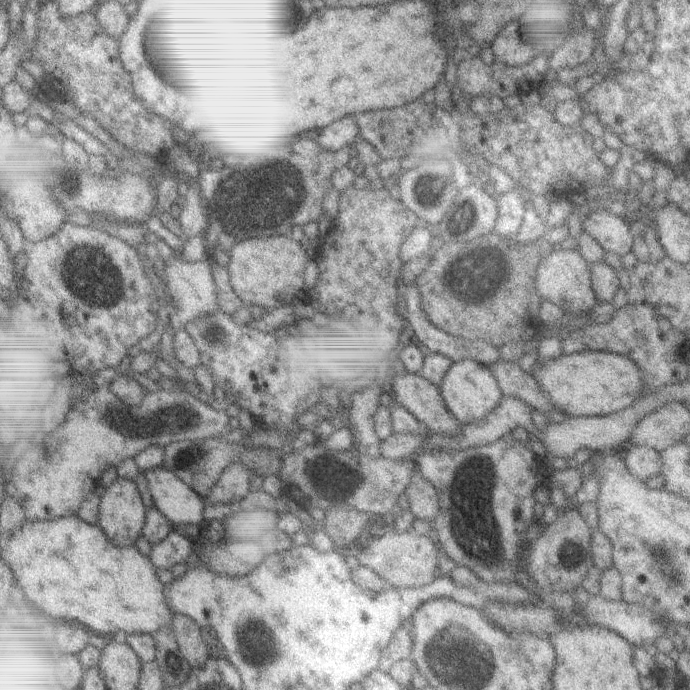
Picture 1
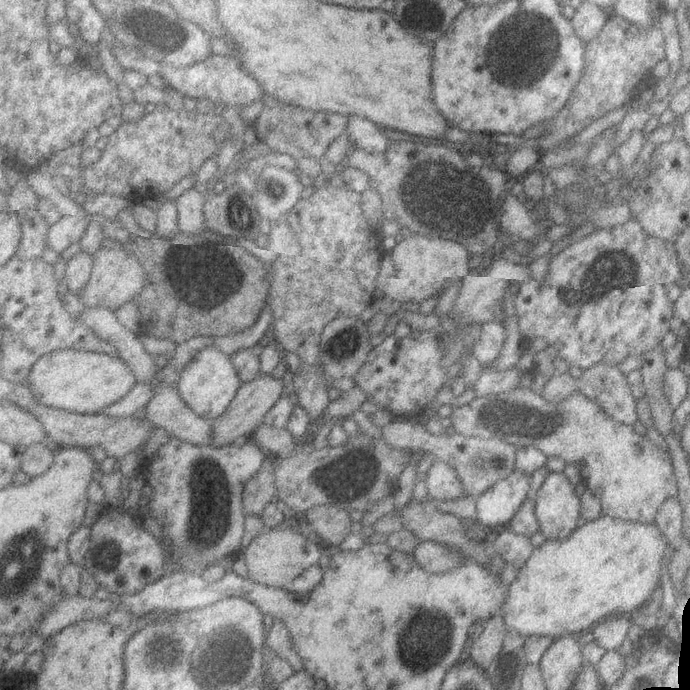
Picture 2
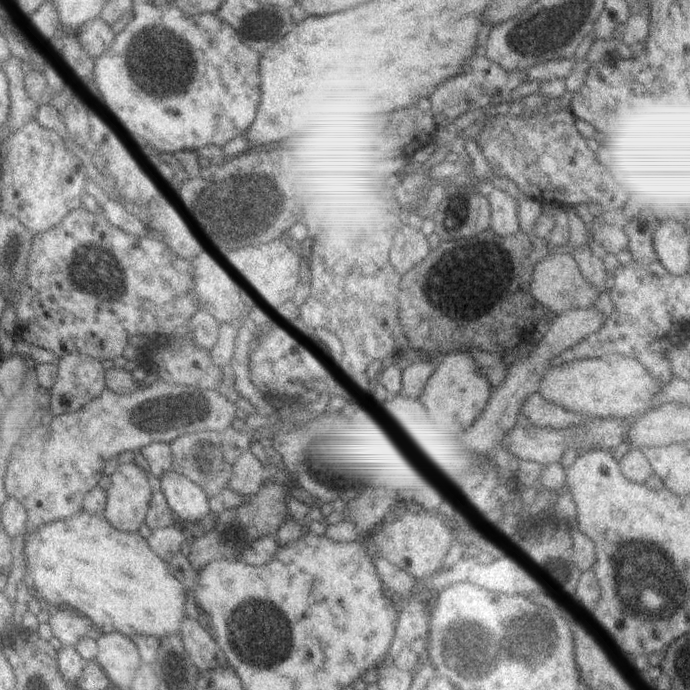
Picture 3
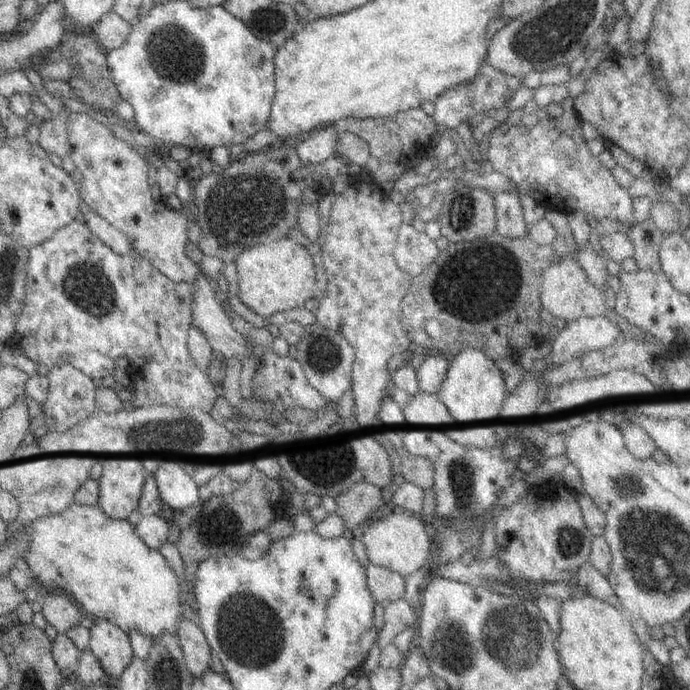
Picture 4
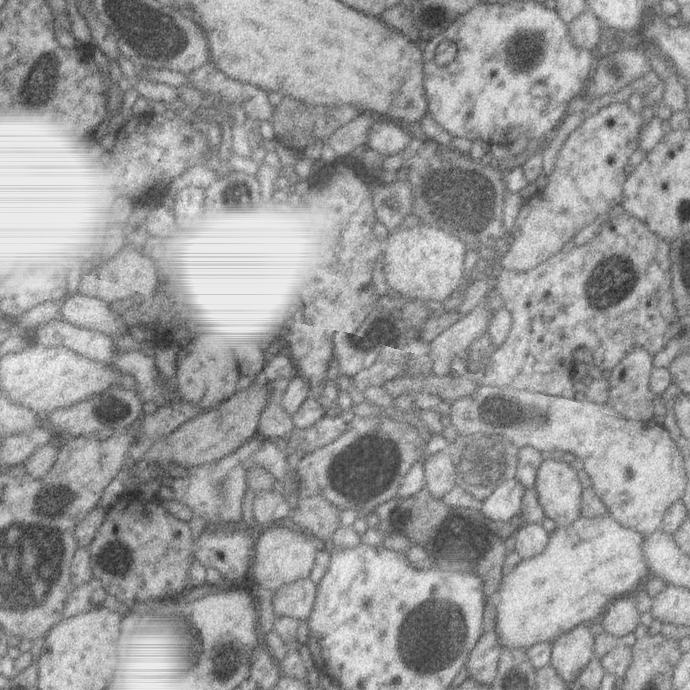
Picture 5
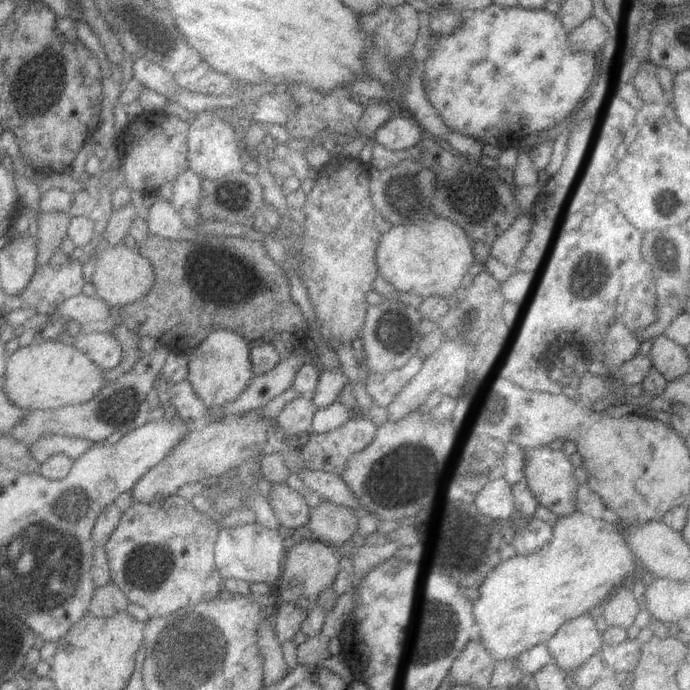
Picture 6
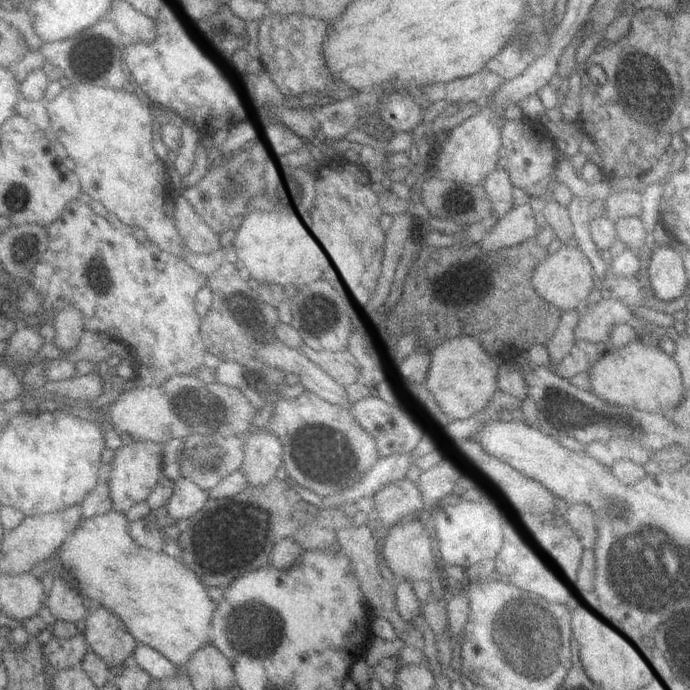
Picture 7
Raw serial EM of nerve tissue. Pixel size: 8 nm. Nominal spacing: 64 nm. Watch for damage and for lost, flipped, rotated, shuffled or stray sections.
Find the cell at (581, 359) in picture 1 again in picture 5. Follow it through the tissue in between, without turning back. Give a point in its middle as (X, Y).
(45, 379)

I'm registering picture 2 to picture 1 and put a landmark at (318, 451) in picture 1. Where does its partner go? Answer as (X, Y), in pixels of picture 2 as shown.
(360, 450)

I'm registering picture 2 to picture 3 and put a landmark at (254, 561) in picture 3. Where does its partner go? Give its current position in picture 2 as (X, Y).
(432, 567)

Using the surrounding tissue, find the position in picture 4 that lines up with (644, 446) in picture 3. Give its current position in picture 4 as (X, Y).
(647, 421)

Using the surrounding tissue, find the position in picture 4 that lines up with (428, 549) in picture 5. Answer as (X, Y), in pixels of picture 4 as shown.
(252, 538)

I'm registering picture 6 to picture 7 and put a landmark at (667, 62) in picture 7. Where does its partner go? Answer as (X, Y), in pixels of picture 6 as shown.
(18, 59)

